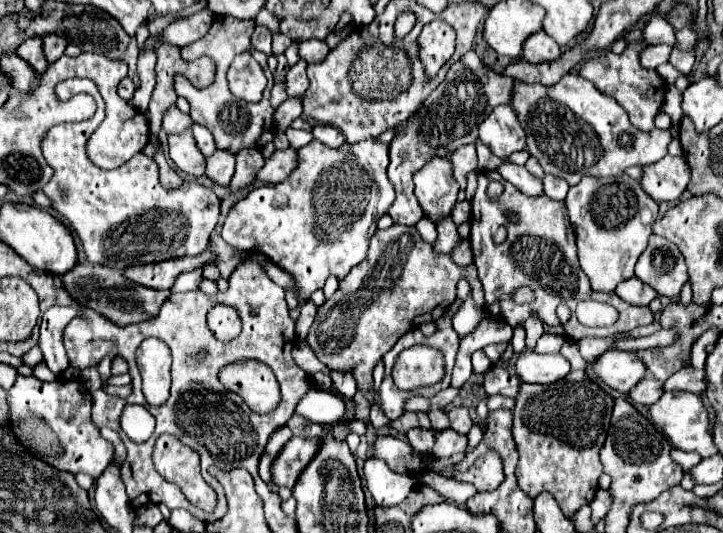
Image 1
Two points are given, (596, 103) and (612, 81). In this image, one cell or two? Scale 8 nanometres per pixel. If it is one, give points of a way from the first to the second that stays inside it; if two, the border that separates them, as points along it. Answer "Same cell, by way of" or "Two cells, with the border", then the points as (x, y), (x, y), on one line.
Two cells, with the border (579, 74), (593, 83), (602, 94), (610, 95), (610, 98), (615, 99), (626, 111), (629, 121), (637, 129), (649, 132), (655, 128)

